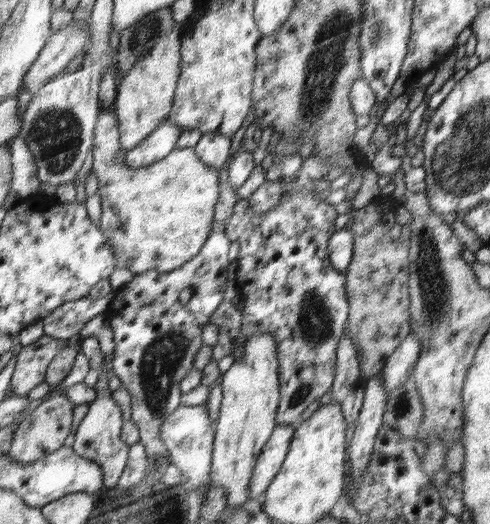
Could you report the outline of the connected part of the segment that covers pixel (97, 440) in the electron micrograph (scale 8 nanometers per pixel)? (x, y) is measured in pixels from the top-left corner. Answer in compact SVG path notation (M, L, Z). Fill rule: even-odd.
M102 363L99 371L98 381L94 388L97 396L89 404L88 412L77 428L72 448L76 455L92 460L101 467L104 487L114 487L126 467L130 447L123 443L119 436L123 426L122 412L120 405L111 396L113 391L109 388L109 371L107 371L105 363Z

